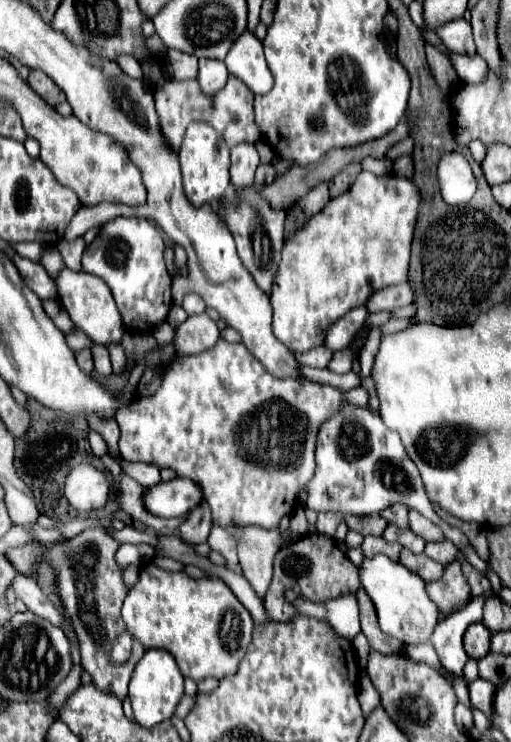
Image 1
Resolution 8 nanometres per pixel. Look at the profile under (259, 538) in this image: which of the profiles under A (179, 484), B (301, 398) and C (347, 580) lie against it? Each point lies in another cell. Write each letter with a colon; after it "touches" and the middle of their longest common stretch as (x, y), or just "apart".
A: apart
B: touches (260, 525)
C: touches (271, 572)

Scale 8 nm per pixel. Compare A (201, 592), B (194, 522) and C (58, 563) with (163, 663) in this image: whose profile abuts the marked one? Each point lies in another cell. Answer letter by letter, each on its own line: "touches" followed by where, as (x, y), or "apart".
A: touches (172, 655)
B: apart
C: touches (132, 672)

